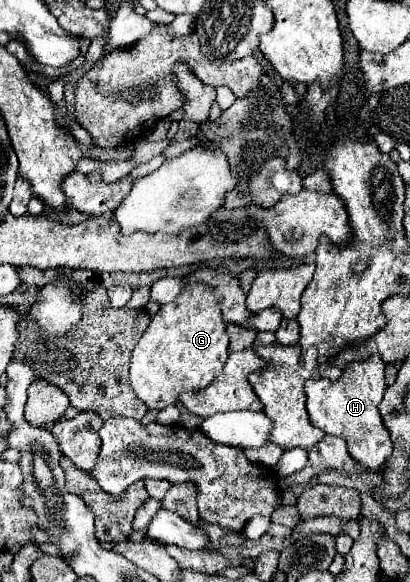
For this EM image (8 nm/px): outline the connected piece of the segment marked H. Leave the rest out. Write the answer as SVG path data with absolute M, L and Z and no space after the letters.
M373 354L367 360L351 362L337 382L319 378L319 380L307 380L305 384L307 412L311 422L327 434L343 436L349 454L367 470L379 470L393 452L389 432L383 426L379 414L379 402L385 392L383 370L385 362L381 360L379 354Z

